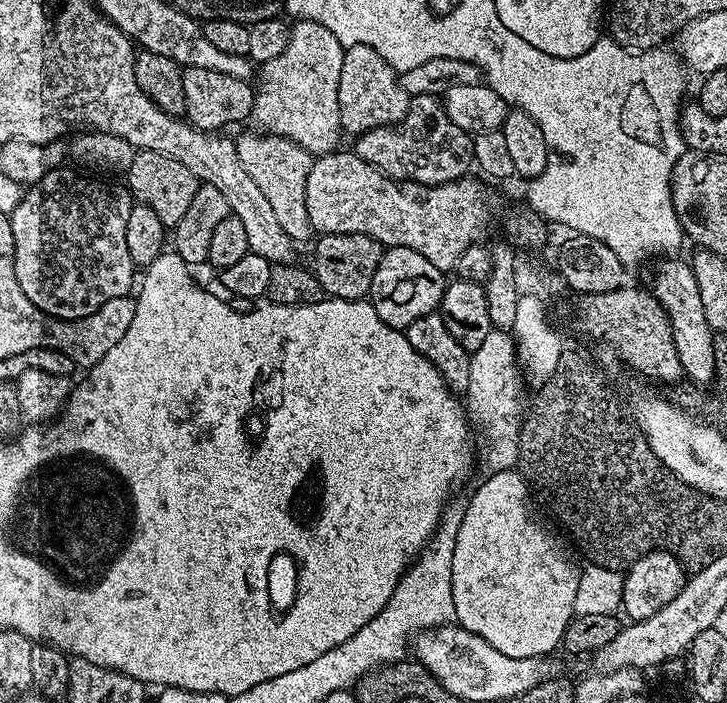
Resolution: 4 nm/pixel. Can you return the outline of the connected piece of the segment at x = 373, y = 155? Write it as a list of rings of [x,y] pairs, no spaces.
[[[414,96],[409,99],[408,112],[403,120],[395,126],[375,128],[359,137],[363,158],[375,168],[391,176],[393,180],[414,184],[449,184],[454,180],[463,180],[473,171],[472,136],[469,132],[456,126],[447,116],[444,102],[438,96]]]

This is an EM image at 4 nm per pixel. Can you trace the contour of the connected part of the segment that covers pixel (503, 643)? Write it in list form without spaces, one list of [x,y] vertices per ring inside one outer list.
[[[513,471],[496,476],[492,480],[479,481],[476,493],[472,496],[472,501],[467,501],[462,518],[462,526],[458,526],[458,538],[454,542],[454,566],[452,567],[452,585],[454,586],[454,610],[456,611],[455,623],[459,627],[470,630],[494,646],[494,650],[500,650],[502,654],[508,654],[510,658],[530,658],[531,656],[548,656],[557,647],[561,647],[564,631],[568,629],[568,624],[574,619],[574,594],[578,594],[578,578],[580,568],[577,561],[560,560],[560,548],[552,544],[552,536],[536,524],[536,516],[532,516],[532,508],[529,500],[524,500],[528,492],[524,492],[523,478],[519,473]]]

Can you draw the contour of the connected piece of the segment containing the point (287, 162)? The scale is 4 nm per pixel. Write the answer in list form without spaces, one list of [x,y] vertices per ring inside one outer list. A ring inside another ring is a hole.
[[[256,130],[251,131],[245,136],[235,137],[238,158],[242,158],[242,166],[246,166],[246,171],[250,174],[250,178],[254,178],[258,190],[266,194],[266,202],[270,202],[282,230],[286,230],[292,241],[300,242],[314,232],[304,205],[304,191],[307,179],[310,178],[314,157],[312,153],[292,140],[261,134]]]

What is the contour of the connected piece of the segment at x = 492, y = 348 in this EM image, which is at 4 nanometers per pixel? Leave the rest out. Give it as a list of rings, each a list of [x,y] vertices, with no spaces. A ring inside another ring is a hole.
[[[504,330],[486,334],[482,346],[470,354],[470,386],[466,393],[468,419],[478,437],[481,473],[487,468],[504,468],[504,464],[512,464],[512,456],[516,456],[516,408],[520,408],[520,395],[525,391],[526,381],[516,359],[511,335]]]

